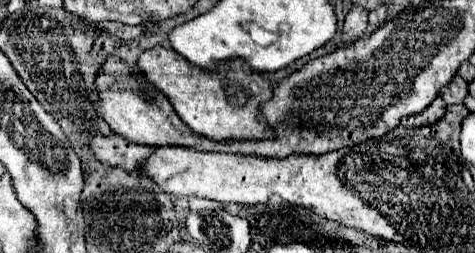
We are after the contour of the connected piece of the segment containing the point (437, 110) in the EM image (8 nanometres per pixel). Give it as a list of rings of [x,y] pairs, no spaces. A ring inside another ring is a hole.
[[[436,97],[422,113],[416,113],[416,115],[410,115],[410,117],[402,119],[400,125],[404,125],[404,127],[430,125],[430,123],[436,123],[444,113],[446,113],[446,103],[442,101],[442,97]]]

